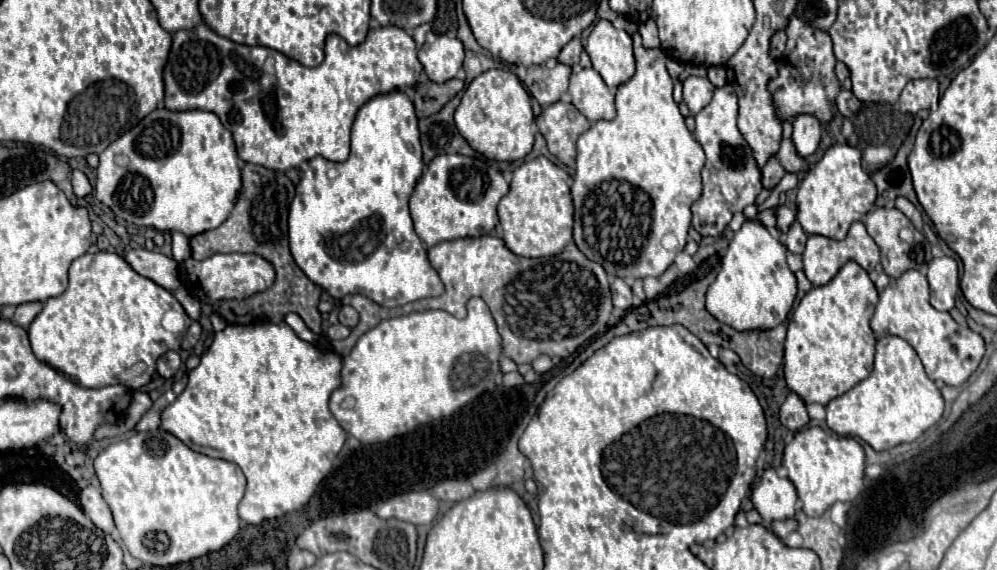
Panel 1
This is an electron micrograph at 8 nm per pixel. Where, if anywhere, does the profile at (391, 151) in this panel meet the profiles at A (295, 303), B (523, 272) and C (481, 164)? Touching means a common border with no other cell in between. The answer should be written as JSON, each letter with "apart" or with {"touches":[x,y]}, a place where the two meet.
{"A":{"touches":[292,254]},"B":{"touches":[411,301]},"C":{"touches":[410,214]}}

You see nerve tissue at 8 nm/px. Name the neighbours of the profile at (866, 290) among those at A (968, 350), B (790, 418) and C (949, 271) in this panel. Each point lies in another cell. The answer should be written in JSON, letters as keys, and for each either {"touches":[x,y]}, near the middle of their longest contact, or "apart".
{"A":{"touches":[872,316]},"B":{"touches":[798,397]},"C":"apart"}

